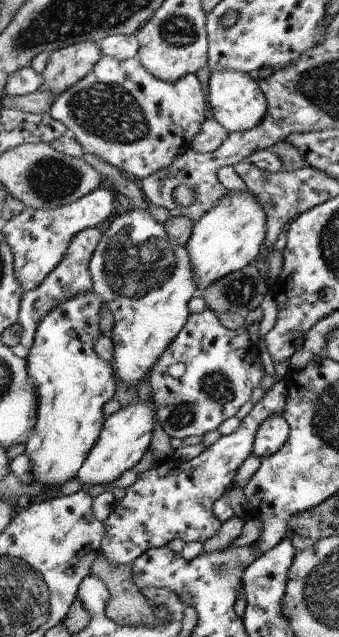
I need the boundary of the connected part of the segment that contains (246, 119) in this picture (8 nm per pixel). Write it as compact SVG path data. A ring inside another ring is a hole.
M214 72L209 78L210 98L214 120L229 133L246 132L258 126L267 117L266 98L259 82L245 72Z

